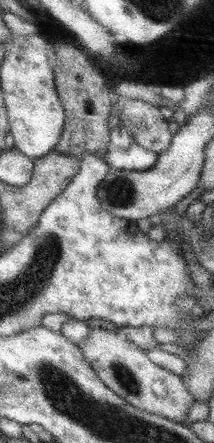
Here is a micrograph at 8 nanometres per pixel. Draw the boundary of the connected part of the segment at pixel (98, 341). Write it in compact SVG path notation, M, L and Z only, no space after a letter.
M90 329L88 338L82 346L78 346L80 351L88 361L89 365L96 371L96 375L100 376L100 380L119 397L124 398L129 405L135 406L137 409L144 410L148 413L154 413L160 417L165 417L170 421L175 421L182 425L192 427L190 422L185 424L185 419L188 417L188 410L194 404L194 399L190 395L190 391L184 387L181 377L170 373L166 369L162 369L150 361L146 351L131 343L119 332L107 331L106 329Z

